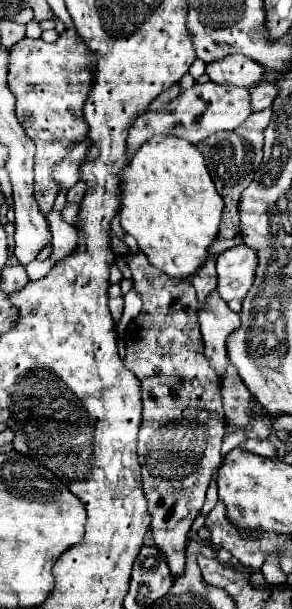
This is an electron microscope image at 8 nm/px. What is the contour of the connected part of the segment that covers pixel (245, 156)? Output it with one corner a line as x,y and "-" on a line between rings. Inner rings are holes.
271,108
261,110
261,112
253,112
249,116
249,120
245,124
241,124
239,128
229,130
229,132
217,132
197,146
207,160
207,168
209,168
209,174
213,176
217,192
225,200
225,210
223,210
221,228
219,228
219,240
233,238
233,236
239,234
237,204
239,204
239,198
241,198
241,192
243,192
243,184
251,184
253,174
257,172
257,168
261,164
263,132
265,132
269,120
271,120
-
239,178
245,178
245,180
239,180

